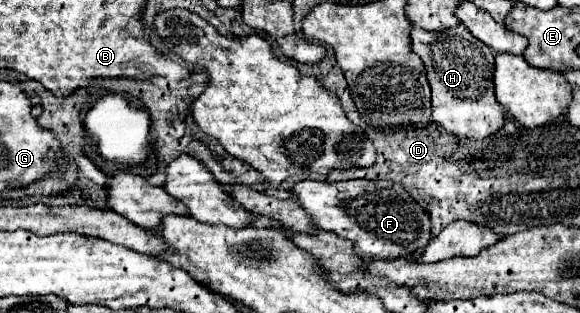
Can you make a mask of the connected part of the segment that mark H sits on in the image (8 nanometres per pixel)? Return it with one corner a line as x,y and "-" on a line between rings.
458,24
448,30
430,32
424,28
412,28
410,32
412,52
418,54
426,66
426,78
432,90
432,116
446,132
466,138
486,138
498,132
504,124
504,112
494,96
494,52
480,40
476,40
464,24

